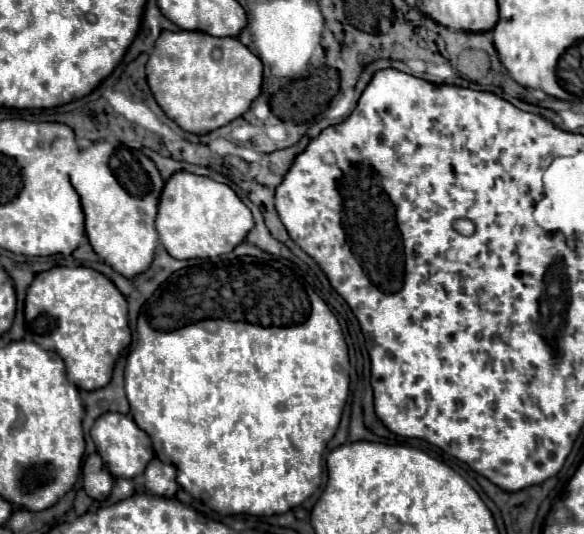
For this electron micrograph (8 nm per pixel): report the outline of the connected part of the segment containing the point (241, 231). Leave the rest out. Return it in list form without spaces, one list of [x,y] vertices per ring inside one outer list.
[[[179,170],[163,186],[155,226],[163,248],[173,258],[215,258],[245,240],[253,228],[253,214],[227,184]]]

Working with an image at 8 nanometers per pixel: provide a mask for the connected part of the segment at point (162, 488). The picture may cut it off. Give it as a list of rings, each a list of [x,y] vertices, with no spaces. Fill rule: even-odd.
[[[153,458],[145,470],[145,487],[151,494],[173,498],[177,492],[176,468],[165,464],[159,458]]]

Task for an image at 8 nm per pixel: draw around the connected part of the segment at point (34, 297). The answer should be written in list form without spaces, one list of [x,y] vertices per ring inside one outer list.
[[[55,266],[47,272],[39,272],[27,290],[25,322],[27,338],[37,342],[43,350],[59,354],[67,366],[67,378],[81,390],[97,390],[107,386],[119,352],[131,342],[125,296],[107,276],[85,266]]]

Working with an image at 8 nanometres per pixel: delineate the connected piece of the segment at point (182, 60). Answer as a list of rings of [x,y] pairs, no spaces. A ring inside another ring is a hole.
[[[189,30],[161,32],[161,36],[155,42],[155,50],[147,62],[147,82],[157,104],[183,130],[193,134],[207,134],[245,114],[251,102],[261,92],[261,80],[263,80],[263,64],[247,46],[243,46],[237,38],[215,38],[205,32],[189,32]]]

